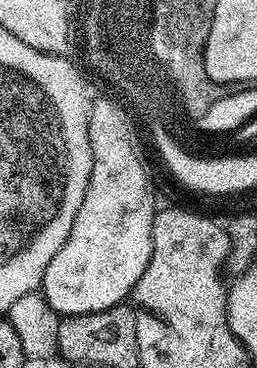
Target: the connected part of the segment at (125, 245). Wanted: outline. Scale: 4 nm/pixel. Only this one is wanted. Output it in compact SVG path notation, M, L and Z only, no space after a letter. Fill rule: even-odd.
M98 100L91 103L88 112L88 139L92 149L92 171L78 216L74 216L74 228L66 244L50 260L44 273L42 293L55 314L71 316L89 314L121 305L138 284L142 272L152 255L152 217L157 207L152 206L152 190L148 187L145 163L136 158L132 142L128 142L128 122L121 103L114 100Z

